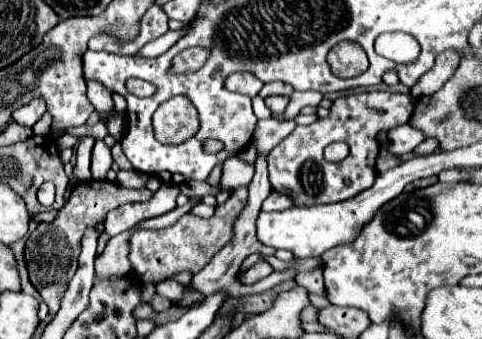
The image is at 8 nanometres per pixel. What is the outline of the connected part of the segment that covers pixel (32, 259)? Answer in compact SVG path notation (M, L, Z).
M83 181L73 187L71 199L65 203L65 207L57 213L57 217L51 223L37 225L37 229L25 241L25 263L29 271L29 281L47 303L51 315L59 311L63 289L67 289L67 281L77 271L77 257L81 253L81 239L85 231L89 227L95 229L99 223L103 223L105 215L111 209L117 209L125 203L149 201L151 195L153 193L149 189L127 189L119 183L109 181Z

